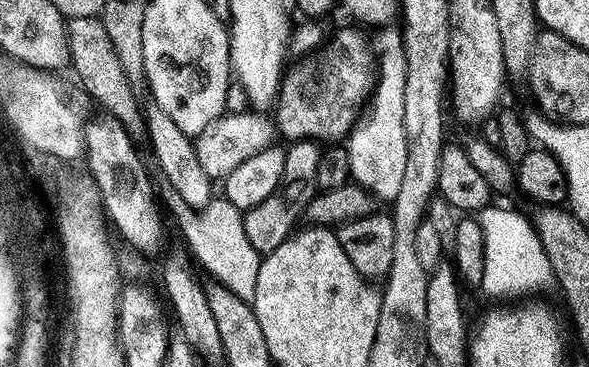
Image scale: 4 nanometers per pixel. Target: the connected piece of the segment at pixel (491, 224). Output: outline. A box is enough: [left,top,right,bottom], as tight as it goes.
[478,205,553,301]

